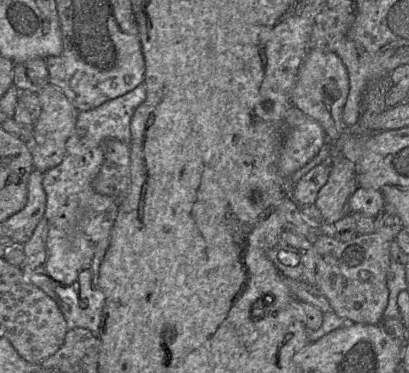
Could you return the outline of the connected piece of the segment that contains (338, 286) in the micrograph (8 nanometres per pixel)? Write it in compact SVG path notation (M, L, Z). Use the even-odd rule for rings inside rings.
M331 232L318 233L312 242L316 256L316 287L327 298L332 311L353 323L379 324L384 317L389 290L386 279L390 263L390 242L376 233L360 235L348 241L335 238Z

